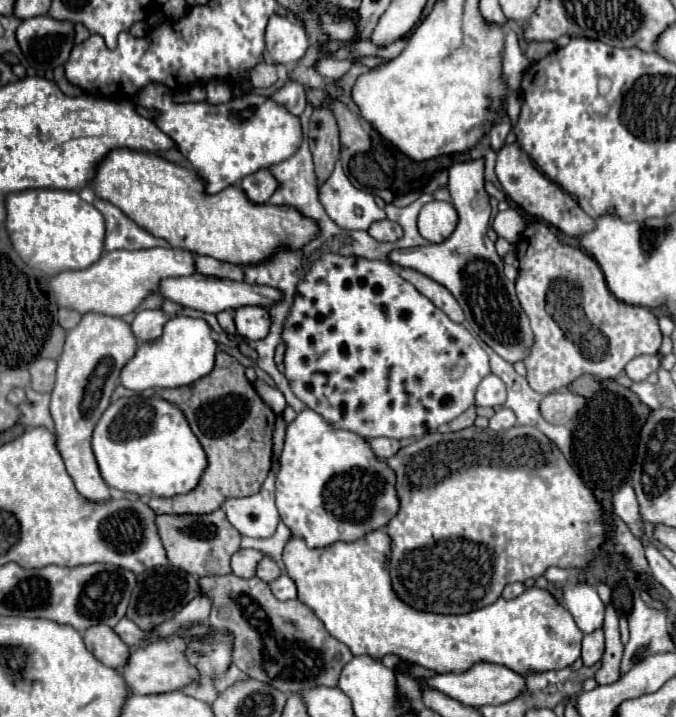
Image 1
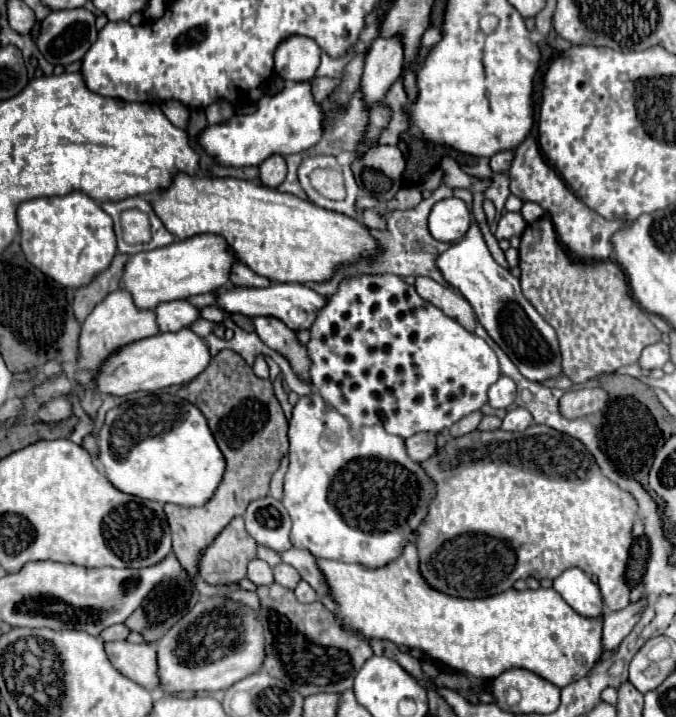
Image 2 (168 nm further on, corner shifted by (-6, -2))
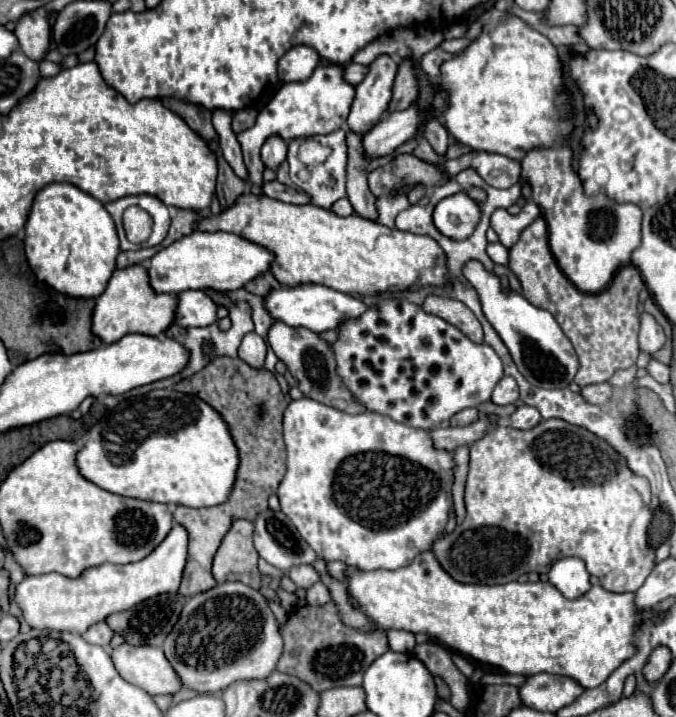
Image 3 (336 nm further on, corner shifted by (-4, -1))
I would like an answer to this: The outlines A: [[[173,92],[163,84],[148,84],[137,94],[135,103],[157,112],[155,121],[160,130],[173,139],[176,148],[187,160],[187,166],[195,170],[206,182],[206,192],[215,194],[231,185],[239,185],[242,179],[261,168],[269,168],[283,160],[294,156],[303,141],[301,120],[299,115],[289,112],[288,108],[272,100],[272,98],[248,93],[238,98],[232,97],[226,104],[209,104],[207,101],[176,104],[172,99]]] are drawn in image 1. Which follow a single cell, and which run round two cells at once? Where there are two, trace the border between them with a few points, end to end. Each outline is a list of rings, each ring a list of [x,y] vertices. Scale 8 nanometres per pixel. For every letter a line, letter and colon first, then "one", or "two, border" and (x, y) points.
A: one

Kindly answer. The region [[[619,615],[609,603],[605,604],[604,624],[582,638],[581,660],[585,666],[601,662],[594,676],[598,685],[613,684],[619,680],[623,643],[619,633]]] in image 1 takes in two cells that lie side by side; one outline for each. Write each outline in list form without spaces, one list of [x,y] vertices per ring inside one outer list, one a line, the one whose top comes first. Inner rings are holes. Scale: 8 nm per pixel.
[[[609,603],[605,604],[603,630],[605,633],[605,653],[603,653],[599,670],[594,676],[598,685],[613,684],[619,680],[620,662],[623,654],[623,643],[619,633],[619,615]]]
[[[603,627],[590,632],[590,634],[584,634],[580,658],[585,666],[591,666],[602,661],[603,653],[605,653],[605,642]]]

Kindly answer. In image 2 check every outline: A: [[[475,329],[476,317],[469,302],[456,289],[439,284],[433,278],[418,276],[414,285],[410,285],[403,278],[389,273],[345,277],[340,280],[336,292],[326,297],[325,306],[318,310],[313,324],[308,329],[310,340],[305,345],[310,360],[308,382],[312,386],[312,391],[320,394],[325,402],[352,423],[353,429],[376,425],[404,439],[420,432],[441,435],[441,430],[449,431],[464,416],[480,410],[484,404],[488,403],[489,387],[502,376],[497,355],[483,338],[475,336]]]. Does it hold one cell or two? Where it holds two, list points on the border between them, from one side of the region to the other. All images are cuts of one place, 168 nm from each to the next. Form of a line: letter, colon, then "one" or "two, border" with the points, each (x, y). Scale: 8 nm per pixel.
A: two, border (414, 285), (414, 289), (424, 299), (473, 332)

